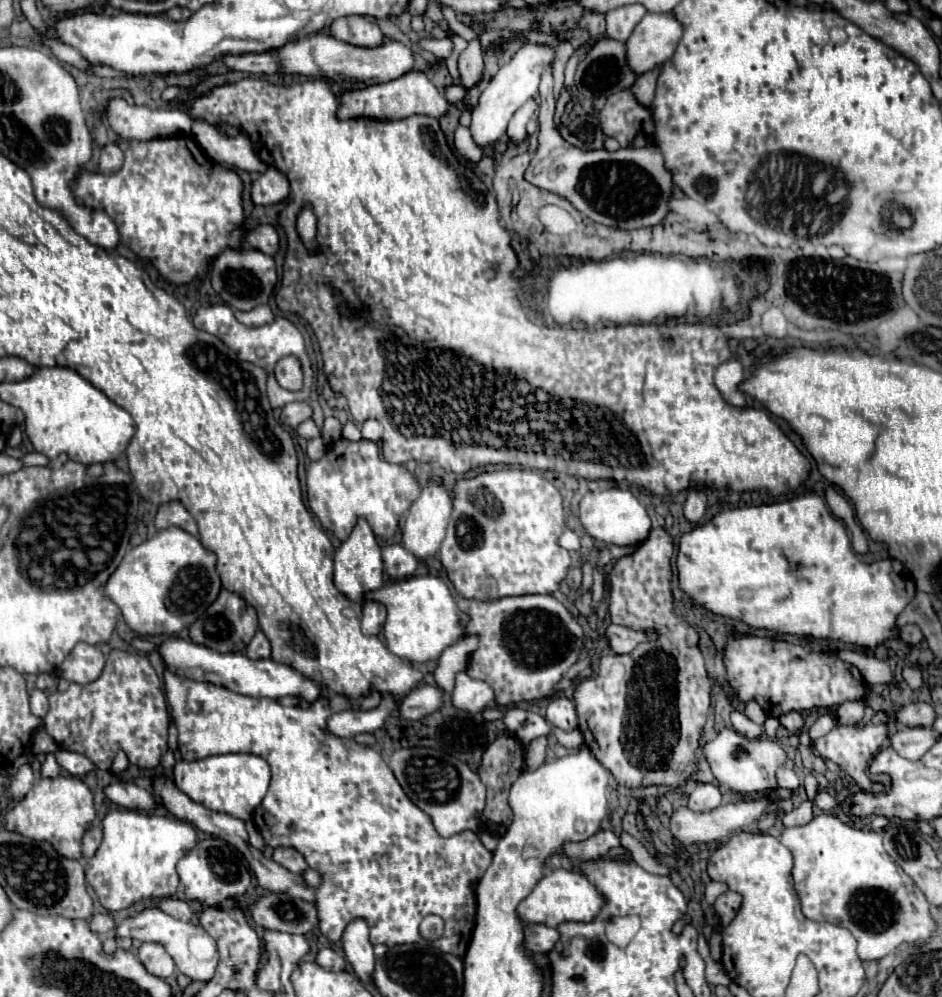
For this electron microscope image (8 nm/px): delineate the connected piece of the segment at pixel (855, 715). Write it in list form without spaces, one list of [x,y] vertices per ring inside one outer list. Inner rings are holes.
[[[846,701],[838,707],[836,711],[836,719],[840,725],[850,725],[850,723],[860,723],[862,717],[864,717],[864,707],[866,703],[864,701]]]

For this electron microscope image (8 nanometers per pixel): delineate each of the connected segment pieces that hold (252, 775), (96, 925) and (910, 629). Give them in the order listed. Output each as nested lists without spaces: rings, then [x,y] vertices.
[[[252,753],[212,755],[198,761],[178,761],[174,765],[174,783],[192,801],[238,819],[250,819],[254,809],[264,799],[270,785],[270,765],[266,759]]]
[[[96,913],[90,921],[90,929],[94,933],[110,933],[114,931],[114,927],[116,927],[116,921],[112,919],[110,913]]]
[[[906,625],[900,631],[900,641],[906,645],[920,645],[924,641],[924,635],[920,633],[920,629],[916,625]]]

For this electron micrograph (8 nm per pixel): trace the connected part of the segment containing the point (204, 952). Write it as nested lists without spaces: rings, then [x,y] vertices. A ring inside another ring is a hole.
[[[144,909],[136,917],[128,917],[116,927],[116,937],[128,937],[128,935],[132,939],[160,943],[172,955],[178,971],[184,973],[186,977],[190,977],[192,981],[210,981],[216,973],[216,967],[218,967],[218,961],[220,961],[216,941],[198,923],[178,921],[174,917],[168,917],[160,909]]]

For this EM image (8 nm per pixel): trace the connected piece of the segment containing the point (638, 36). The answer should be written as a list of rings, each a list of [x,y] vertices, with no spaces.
[[[646,13],[626,41],[626,61],[636,75],[662,67],[682,37],[682,25],[672,13]]]

